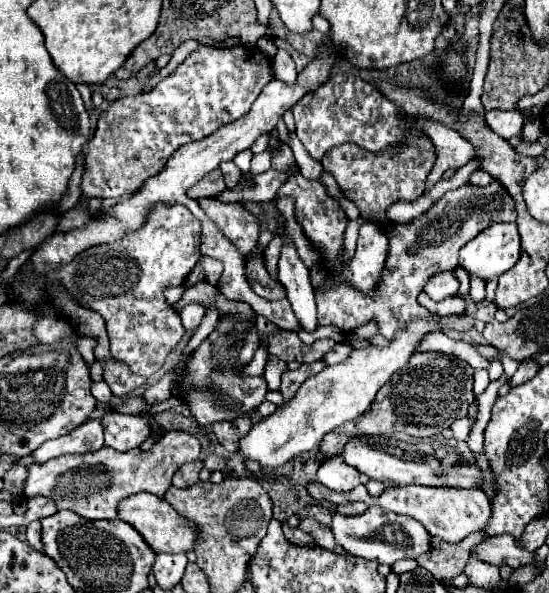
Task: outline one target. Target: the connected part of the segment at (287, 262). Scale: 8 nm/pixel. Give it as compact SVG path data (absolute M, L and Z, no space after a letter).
M284 245L282 249L280 261L278 261L278 279L288 293L288 301L296 313L300 327L308 333L314 333L318 329L314 287L310 283L308 267L300 261L292 245Z

